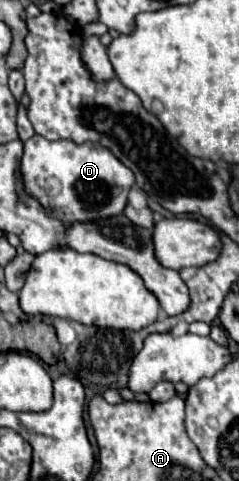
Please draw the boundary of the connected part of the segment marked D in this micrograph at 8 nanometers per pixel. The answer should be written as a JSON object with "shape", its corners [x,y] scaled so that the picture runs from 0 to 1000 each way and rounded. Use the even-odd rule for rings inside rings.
{"shape":[[[138,281],[105,293],[105,318],[88,326],[96,393],[121,410],[155,414],[264,468],[389,464],[414,455],[506,447],[531,426],[540,393],[565,385],[565,364],[523,347],[448,306],[356,293],[339,301],[247,289],[205,293],[172,281]]]}

